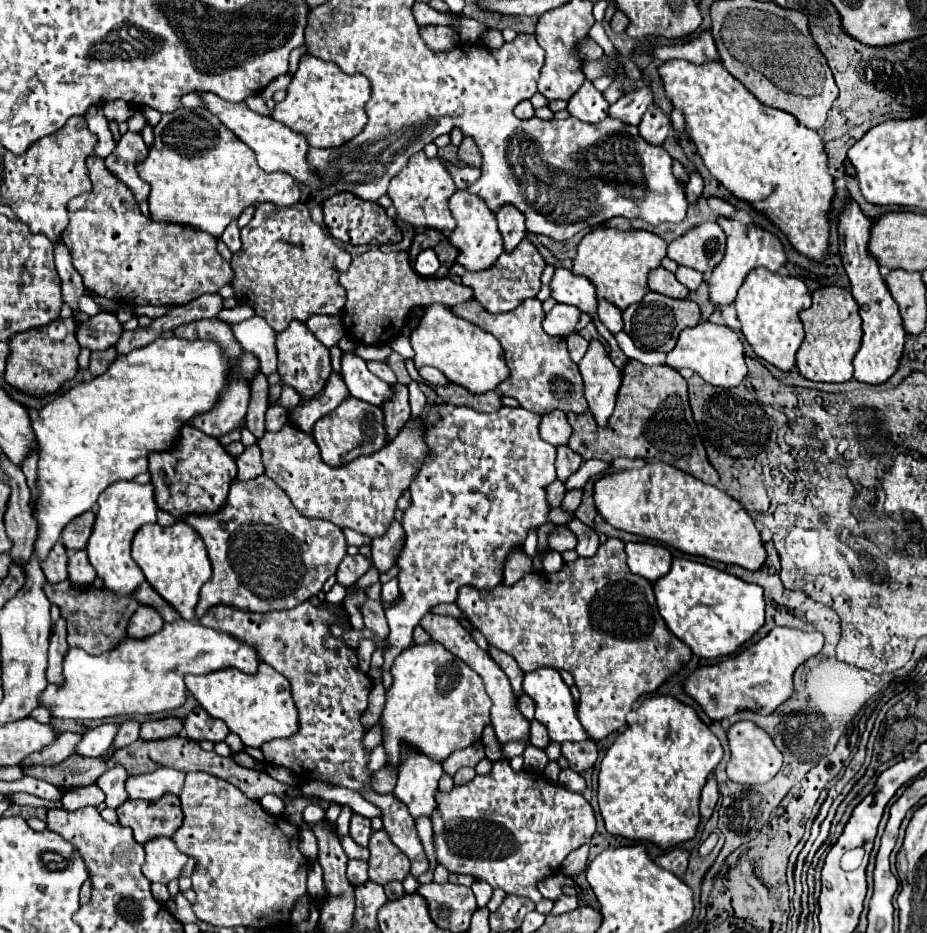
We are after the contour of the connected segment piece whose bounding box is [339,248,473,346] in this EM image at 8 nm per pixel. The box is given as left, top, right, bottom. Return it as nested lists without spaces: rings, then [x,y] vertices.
[[[377,248],[357,256],[351,266],[341,272],[339,284],[347,292],[347,304],[341,312],[343,328],[349,338],[359,344],[375,346],[397,338],[405,326],[407,314],[415,306],[457,306],[473,298],[469,288],[455,284],[451,278],[425,278],[413,270],[407,252],[381,252]]]

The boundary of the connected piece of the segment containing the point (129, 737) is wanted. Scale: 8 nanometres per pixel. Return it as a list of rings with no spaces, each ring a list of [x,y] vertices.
[[[127,720],[127,722],[123,722],[121,726],[119,726],[119,730],[117,730],[117,736],[115,736],[115,740],[111,742],[111,746],[101,754],[101,758],[105,758],[107,760],[107,756],[111,756],[113,754],[113,750],[117,748],[123,748],[123,746],[127,746],[127,744],[131,744],[131,742],[135,742],[137,738],[139,738],[139,722],[135,722],[135,720]]]

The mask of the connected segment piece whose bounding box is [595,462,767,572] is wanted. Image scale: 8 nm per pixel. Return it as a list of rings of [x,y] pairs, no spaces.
[[[663,462],[603,476],[595,484],[595,504],[611,526],[663,542],[679,552],[737,564],[751,572],[765,566],[767,552],[747,510],[723,490]]]

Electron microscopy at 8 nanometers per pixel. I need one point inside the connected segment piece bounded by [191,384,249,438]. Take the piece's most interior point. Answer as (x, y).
(229, 415)

